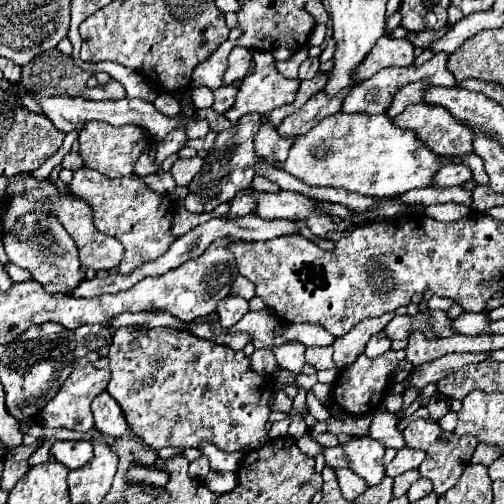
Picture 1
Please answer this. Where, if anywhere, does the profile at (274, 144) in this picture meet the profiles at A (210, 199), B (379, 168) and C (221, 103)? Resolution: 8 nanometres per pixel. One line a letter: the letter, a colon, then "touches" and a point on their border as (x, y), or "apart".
A: touches (258, 132)
B: touches (287, 155)
C: apart

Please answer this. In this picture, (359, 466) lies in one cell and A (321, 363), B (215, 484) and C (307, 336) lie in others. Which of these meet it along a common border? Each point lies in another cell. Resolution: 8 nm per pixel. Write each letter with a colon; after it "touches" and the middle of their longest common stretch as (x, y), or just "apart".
A: apart
B: apart
C: apart

